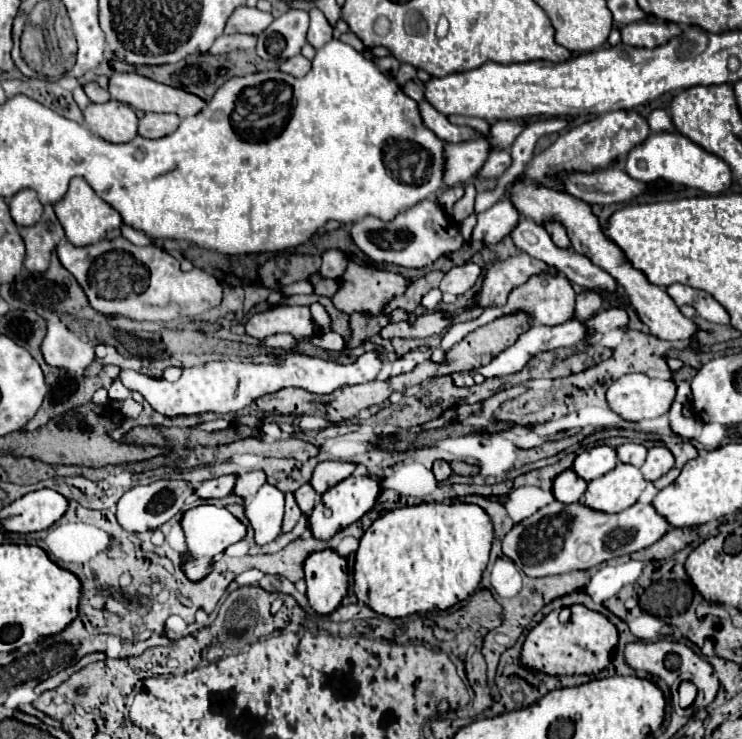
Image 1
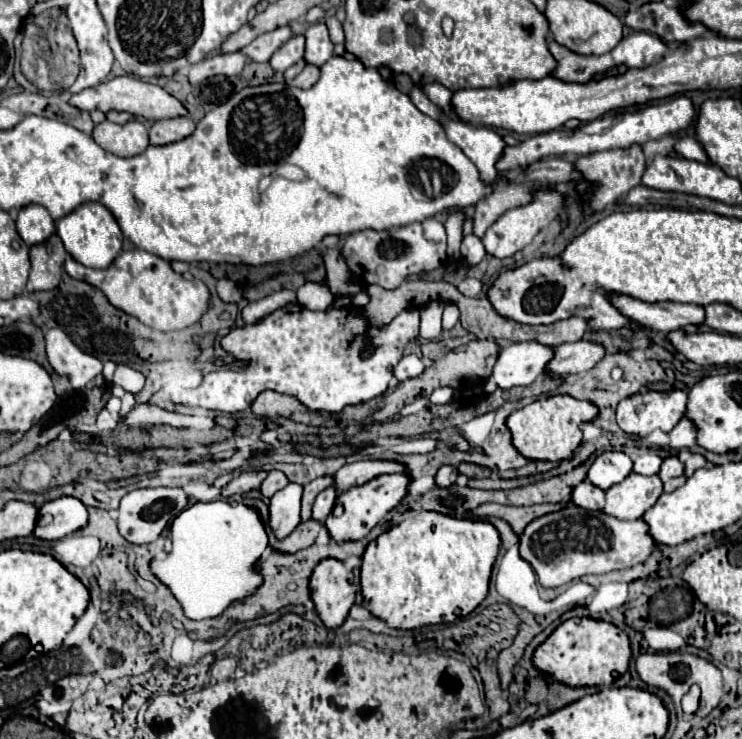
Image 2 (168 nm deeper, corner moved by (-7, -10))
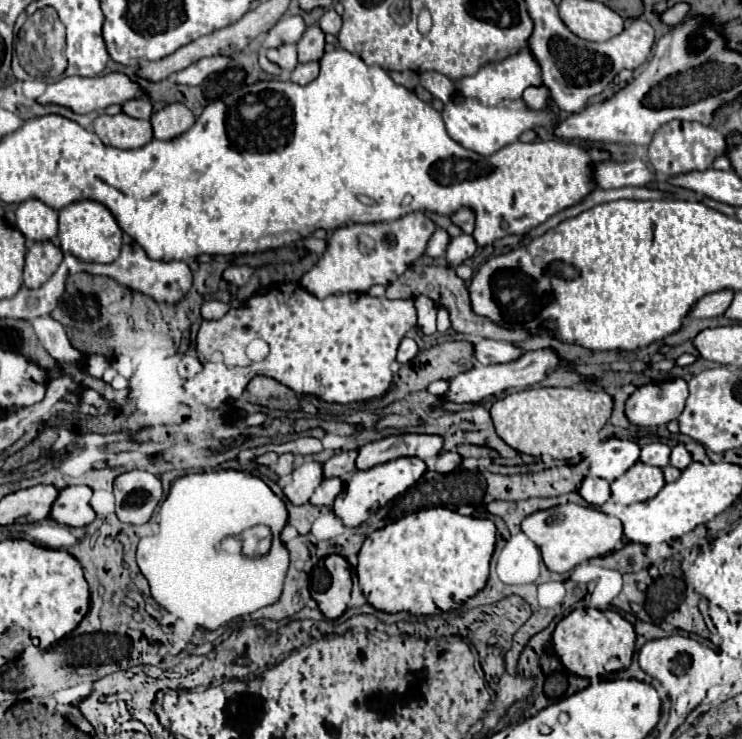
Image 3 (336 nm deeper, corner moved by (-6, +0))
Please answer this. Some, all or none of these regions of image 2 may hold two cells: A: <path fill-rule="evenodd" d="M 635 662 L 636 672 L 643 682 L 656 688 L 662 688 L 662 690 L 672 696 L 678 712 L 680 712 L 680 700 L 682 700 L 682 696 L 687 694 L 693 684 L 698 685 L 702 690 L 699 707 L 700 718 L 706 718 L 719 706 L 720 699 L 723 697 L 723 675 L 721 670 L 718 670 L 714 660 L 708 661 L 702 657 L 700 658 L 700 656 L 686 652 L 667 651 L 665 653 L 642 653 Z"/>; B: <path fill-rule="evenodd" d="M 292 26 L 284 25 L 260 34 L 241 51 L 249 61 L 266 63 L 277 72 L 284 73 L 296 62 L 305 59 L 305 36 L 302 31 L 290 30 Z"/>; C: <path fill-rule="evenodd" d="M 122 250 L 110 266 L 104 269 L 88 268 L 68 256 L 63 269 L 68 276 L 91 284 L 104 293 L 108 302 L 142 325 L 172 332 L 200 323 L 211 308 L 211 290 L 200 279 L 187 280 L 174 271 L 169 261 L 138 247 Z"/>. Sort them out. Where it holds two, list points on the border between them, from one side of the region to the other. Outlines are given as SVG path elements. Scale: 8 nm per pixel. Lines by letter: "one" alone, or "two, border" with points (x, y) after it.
A: one
B: two, border (294, 32), (269, 58), (269, 61)
C: one

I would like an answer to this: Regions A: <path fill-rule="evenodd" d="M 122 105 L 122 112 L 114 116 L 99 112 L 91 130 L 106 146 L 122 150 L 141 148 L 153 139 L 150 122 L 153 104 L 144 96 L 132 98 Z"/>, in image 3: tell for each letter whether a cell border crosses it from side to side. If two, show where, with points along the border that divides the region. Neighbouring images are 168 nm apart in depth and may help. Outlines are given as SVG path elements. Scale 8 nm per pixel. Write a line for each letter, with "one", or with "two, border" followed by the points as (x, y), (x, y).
A: two, border (122, 112), (132, 117), (149, 120)

